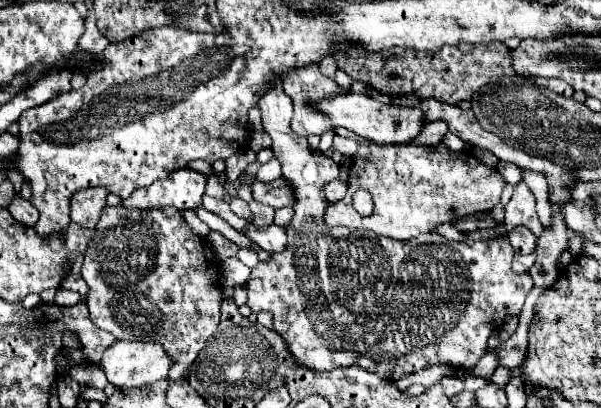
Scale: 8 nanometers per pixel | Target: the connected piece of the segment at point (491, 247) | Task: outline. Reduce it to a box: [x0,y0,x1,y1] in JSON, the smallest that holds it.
[246,77,534,381]

